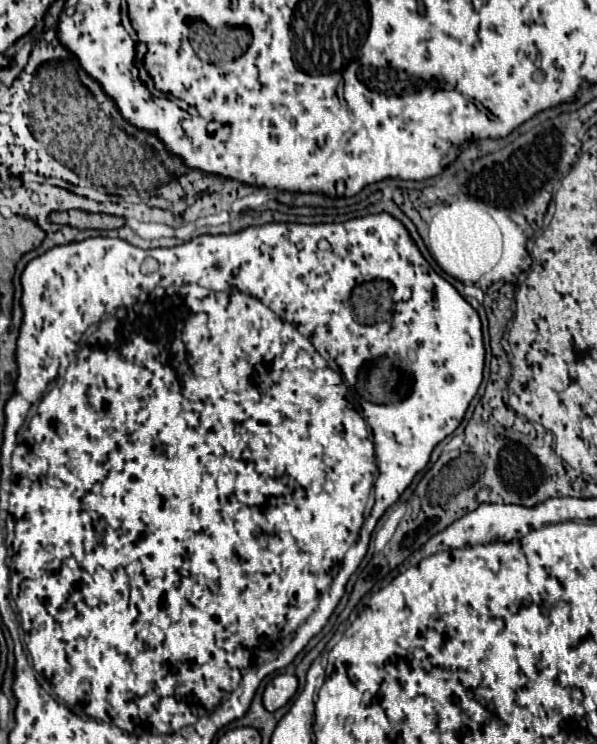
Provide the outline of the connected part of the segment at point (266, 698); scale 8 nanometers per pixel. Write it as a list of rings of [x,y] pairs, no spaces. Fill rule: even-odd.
[[[279,674],[267,684],[263,692],[263,706],[269,712],[275,712],[281,706],[285,706],[295,692],[297,692],[297,678],[291,674]]]

